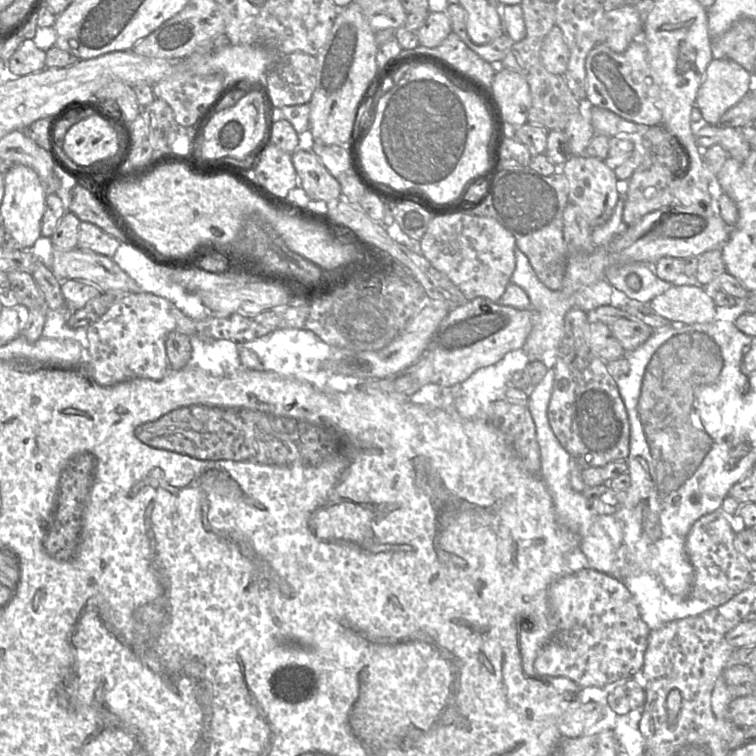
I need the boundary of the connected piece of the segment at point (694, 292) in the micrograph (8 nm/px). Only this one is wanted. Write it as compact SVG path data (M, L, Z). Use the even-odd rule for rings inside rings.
M673 286L650 301L649 306L671 324L702 324L715 320L716 305L701 288Z

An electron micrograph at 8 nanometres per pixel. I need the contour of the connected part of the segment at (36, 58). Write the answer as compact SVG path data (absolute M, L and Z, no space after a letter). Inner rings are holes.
M26 39L7 63L7 75L23 76L46 68L46 51L38 48L33 39Z

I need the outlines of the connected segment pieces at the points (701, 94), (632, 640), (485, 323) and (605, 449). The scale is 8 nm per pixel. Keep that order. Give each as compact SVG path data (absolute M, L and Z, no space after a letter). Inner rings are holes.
M713 58L707 67L696 98L696 106L702 112L703 122L719 125L721 117L753 89L754 83L755 75L735 61L727 58Z
M582 569L553 582L549 587L548 602L555 617L556 632L534 661L537 674L564 676L585 688L619 684L642 669L651 631L642 620L632 595L620 580L594 569Z
M475 298L450 309L442 320L422 356L411 364L420 386L435 383L449 387L468 379L480 368L493 365L508 352L524 346L533 326L532 309L503 306L484 298Z
M571 308L566 313L564 336L557 351L555 378L547 411L550 427L570 454L573 465L584 469L626 460L630 447L630 424L625 405L607 363L591 350L589 326L589 316L581 309Z

